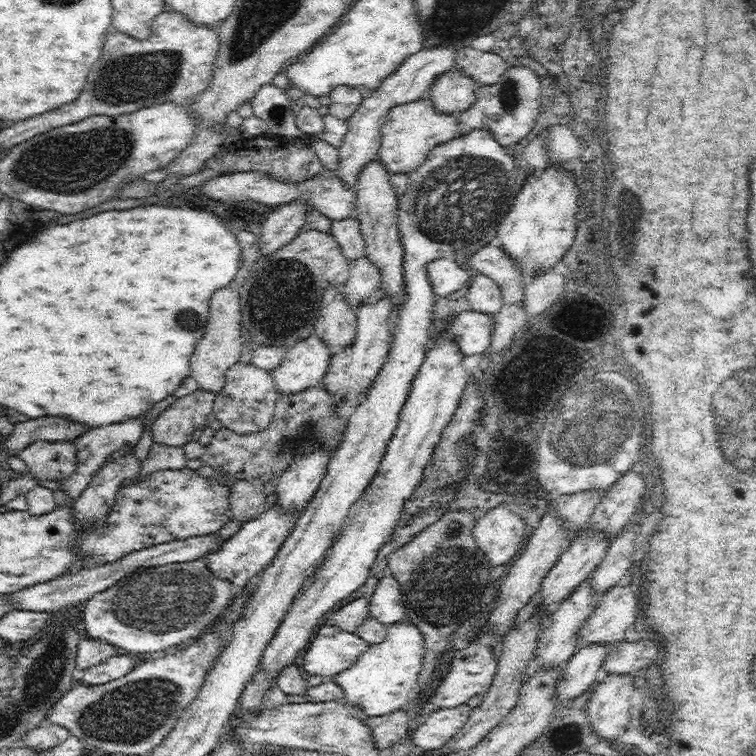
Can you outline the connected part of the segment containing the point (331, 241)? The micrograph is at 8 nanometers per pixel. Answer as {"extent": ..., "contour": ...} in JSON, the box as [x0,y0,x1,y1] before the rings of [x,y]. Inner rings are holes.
{"extent":[238,229,350,349],"contour":[[[310,229],[300,231],[292,242],[286,243],[270,256],[258,259],[248,272],[244,284],[238,288],[242,302],[241,318],[251,340],[266,346],[283,346],[289,349],[315,332],[315,322],[320,314],[322,294],[327,287],[342,286],[348,281],[350,260],[342,252],[341,246],[331,233]]]}

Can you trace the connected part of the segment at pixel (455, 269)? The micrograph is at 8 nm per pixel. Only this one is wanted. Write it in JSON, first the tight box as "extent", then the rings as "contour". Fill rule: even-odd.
{"extent":[427,255,469,297],"contour":[[[450,255],[429,262],[427,273],[437,297],[458,291],[469,276],[469,271],[462,264],[456,263],[455,258]]]}

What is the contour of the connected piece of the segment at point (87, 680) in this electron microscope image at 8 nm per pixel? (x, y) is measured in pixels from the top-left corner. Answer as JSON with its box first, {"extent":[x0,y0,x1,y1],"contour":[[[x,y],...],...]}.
{"extent":[81,651,137,685],"contour":[[[121,651],[106,658],[100,664],[84,670],[81,682],[86,685],[98,685],[122,678],[134,668],[137,659],[133,653]]]}

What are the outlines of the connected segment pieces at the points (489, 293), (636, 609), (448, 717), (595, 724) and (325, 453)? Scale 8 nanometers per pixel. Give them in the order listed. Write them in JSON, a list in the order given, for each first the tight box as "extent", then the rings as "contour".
[{"extent":[466,273,504,316],"contour":[[[478,273],[469,284],[466,301],[470,309],[494,316],[504,302],[501,288],[485,274]]]},{"extent":[578,582,642,648],"contour":[[[618,582],[618,585],[609,588],[606,593],[600,596],[594,612],[587,618],[584,628],[580,628],[578,648],[592,644],[592,642],[603,642],[611,645],[614,642],[624,641],[626,629],[634,625],[635,618],[640,613],[642,613],[641,604],[638,602],[638,595],[632,589],[632,583],[622,586]]]},{"extent":[410,703,471,751],"contour":[[[464,703],[427,714],[414,724],[414,730],[410,732],[413,743],[424,751],[444,746],[466,724],[471,709]]]},{"extent":[587,673,634,745],"contour":[[[606,673],[602,683],[597,685],[591,692],[587,702],[587,717],[594,731],[602,740],[610,744],[618,745],[621,735],[623,735],[630,724],[630,698],[634,690],[634,680],[632,674],[610,674]]]},{"extent":[275,448,330,514],"contour":[[[327,448],[303,451],[302,454],[298,454],[294,458],[294,462],[290,462],[290,466],[286,466],[286,470],[277,478],[278,485],[275,491],[276,495],[278,495],[277,504],[282,511],[298,514],[304,511],[304,508],[311,502],[322,483],[322,479],[327,471],[329,458],[330,452]]]}]

